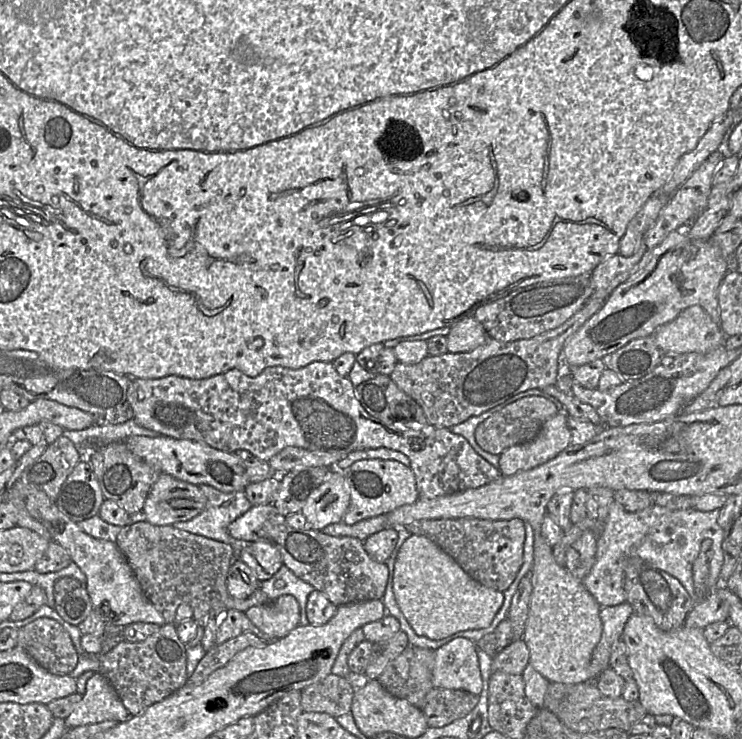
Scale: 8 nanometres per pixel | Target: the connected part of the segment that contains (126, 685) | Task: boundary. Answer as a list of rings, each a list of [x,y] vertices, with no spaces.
[[[169,623],[141,642],[120,641],[111,650],[99,656],[97,673],[113,686],[131,716],[167,698],[187,683],[187,645],[178,637],[177,624]]]

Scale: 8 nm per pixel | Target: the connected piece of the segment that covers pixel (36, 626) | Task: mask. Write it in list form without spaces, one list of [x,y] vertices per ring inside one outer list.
[[[36,619],[18,631],[17,645],[37,664],[56,675],[69,675],[79,655],[69,633],[55,620]]]

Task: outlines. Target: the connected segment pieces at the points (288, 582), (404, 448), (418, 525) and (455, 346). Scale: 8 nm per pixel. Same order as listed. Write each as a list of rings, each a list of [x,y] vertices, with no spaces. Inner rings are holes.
[[[282,565],[270,579],[260,582],[259,587],[270,600],[275,600],[283,595],[295,597],[300,606],[299,626],[309,624],[306,616],[306,604],[310,593],[315,590],[311,584],[301,580],[289,568]]]
[[[315,361],[298,369],[291,369],[281,366],[274,366],[265,369],[258,376],[250,377],[237,369],[232,369],[227,372],[205,378],[205,379],[190,379],[177,375],[169,375],[157,379],[132,378],[128,391],[127,400],[133,411],[133,420],[140,426],[156,432],[158,435],[171,437],[175,439],[187,439],[193,441],[204,442],[209,446],[229,453],[236,451],[248,451],[253,457],[268,462],[273,456],[279,453],[282,449],[294,446],[303,448],[312,452],[323,452],[329,454],[348,454],[365,449],[388,448],[405,454],[410,460],[410,468],[414,472],[419,498],[432,499],[439,496],[451,495],[457,492],[462,492],[468,489],[474,489],[489,484],[502,475],[497,467],[490,464],[482,456],[480,456],[470,443],[461,435],[453,433],[450,428],[438,428],[430,424],[420,424],[414,421],[413,418],[393,417],[377,419],[365,411],[360,401],[355,395],[355,387],[349,378],[341,376],[335,370],[331,362]]]
[[[477,518],[416,520],[404,526],[411,535],[422,535],[435,542],[474,580],[495,591],[504,592],[514,582],[523,563],[525,522],[519,518],[488,520]]]
[[[472,314],[454,324],[446,337],[450,353],[468,352],[489,340],[483,325]]]

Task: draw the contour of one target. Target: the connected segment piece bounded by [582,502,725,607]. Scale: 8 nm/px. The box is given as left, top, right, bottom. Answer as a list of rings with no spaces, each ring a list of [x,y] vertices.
[[[617,502],[608,511],[608,517],[597,540],[595,562],[582,580],[585,588],[601,607],[614,606],[625,602],[624,573],[628,561],[633,558],[653,563],[671,576],[677,578],[691,596],[696,599],[692,566],[698,557],[704,540],[711,540],[708,558],[708,588],[715,590],[723,564],[722,543],[725,531],[717,519],[719,510],[699,511],[696,509],[672,509],[652,504],[630,513]]]

